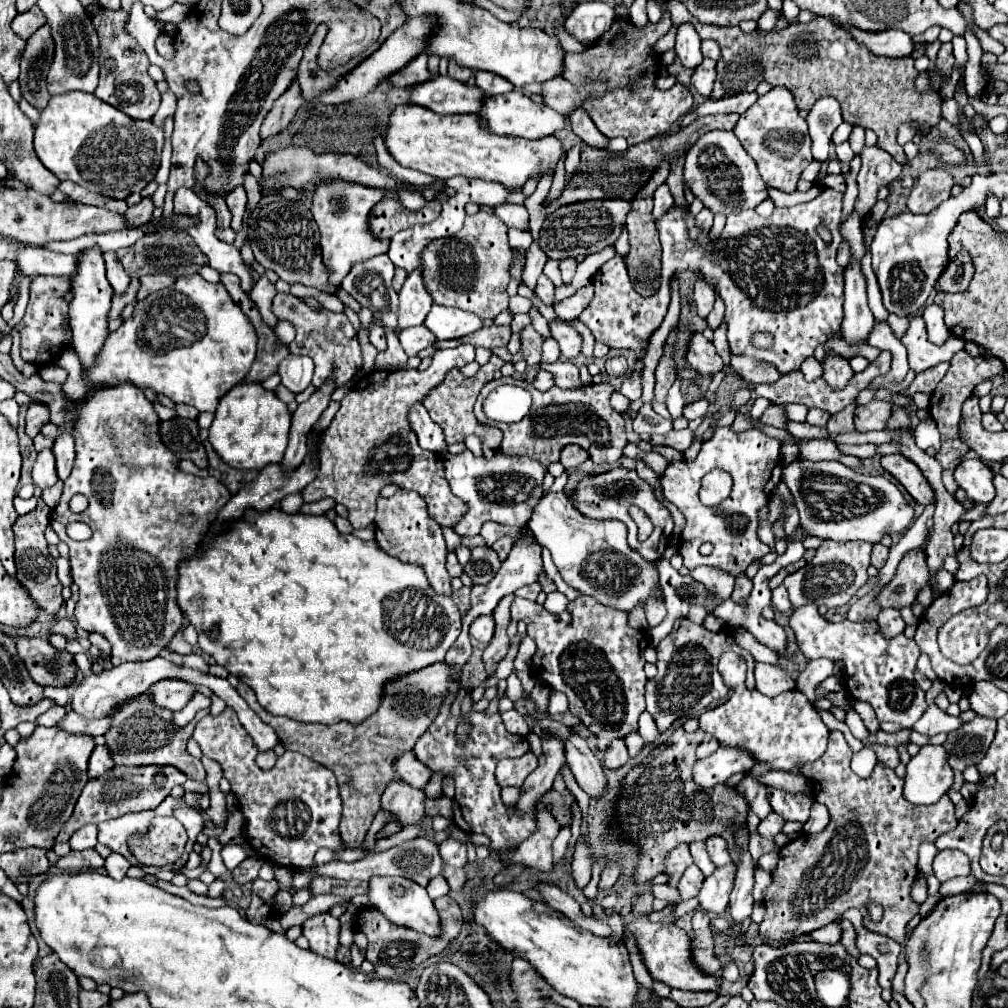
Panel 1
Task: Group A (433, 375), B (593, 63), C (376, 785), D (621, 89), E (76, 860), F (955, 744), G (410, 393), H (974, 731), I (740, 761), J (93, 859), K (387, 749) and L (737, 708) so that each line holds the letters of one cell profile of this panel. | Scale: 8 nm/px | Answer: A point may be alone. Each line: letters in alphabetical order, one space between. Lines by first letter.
A G
B D
C K
E J
F H
I
L

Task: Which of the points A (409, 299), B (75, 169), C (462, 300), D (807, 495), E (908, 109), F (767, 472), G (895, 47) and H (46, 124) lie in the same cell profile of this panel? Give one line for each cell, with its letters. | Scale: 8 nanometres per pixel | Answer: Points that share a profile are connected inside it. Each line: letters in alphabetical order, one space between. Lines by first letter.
A
B H
C
D
E
F
G

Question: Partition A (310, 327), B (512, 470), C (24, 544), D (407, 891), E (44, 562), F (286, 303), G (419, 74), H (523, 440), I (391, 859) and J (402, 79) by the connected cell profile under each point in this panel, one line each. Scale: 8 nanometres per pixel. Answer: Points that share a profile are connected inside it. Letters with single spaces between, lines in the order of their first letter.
A F
B
C E
D
G J
H
I

